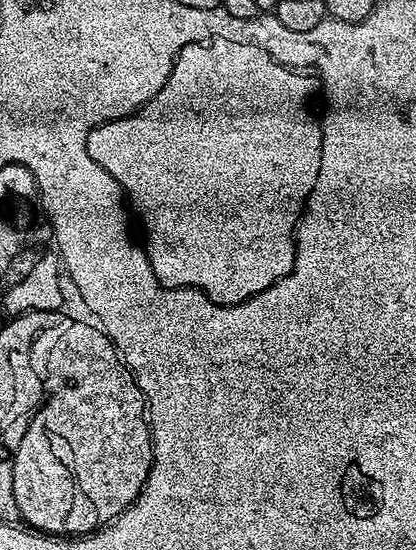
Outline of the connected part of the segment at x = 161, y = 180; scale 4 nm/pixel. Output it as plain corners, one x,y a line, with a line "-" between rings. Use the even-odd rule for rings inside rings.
214,42
208,47
189,47
182,52
174,68
167,73
162,87
152,97
152,101
142,103
139,111
131,110
123,119
113,119
93,127
88,133
88,157
104,169
122,186
122,194
128,200
133,214
142,222
146,230
144,246
146,256
150,258
152,273
156,273
159,284
164,287
195,287
213,301
225,307
248,301
256,293
268,289
295,270
296,267
296,228
306,206
306,198
316,185
320,173
320,149
322,148
322,124
316,118
315,108
307,102
313,94
314,82
282,68
274,66
262,51
254,47
238,46
237,43

